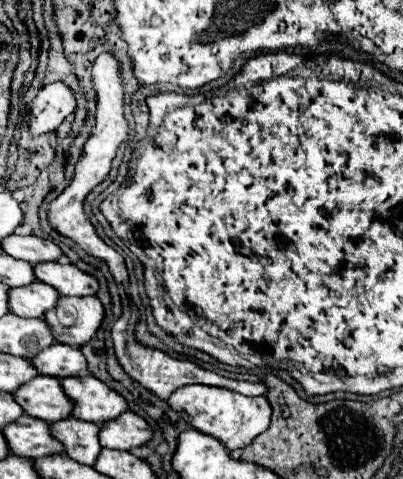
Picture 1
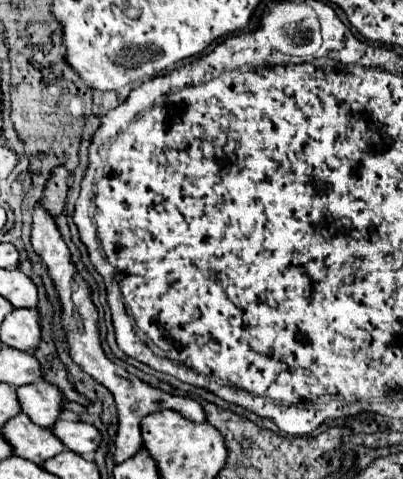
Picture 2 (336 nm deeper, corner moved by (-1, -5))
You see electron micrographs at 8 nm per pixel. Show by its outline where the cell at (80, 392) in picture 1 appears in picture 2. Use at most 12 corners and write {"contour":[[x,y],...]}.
{"contour":[[42,380],[18,388],[22,412],[42,428],[52,428],[64,394]]}

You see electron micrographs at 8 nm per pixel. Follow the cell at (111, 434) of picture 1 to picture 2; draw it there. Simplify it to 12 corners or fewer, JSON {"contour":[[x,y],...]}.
{"contour":[[64,422],[52,432],[68,450],[92,458],[102,434],[86,422]]}

